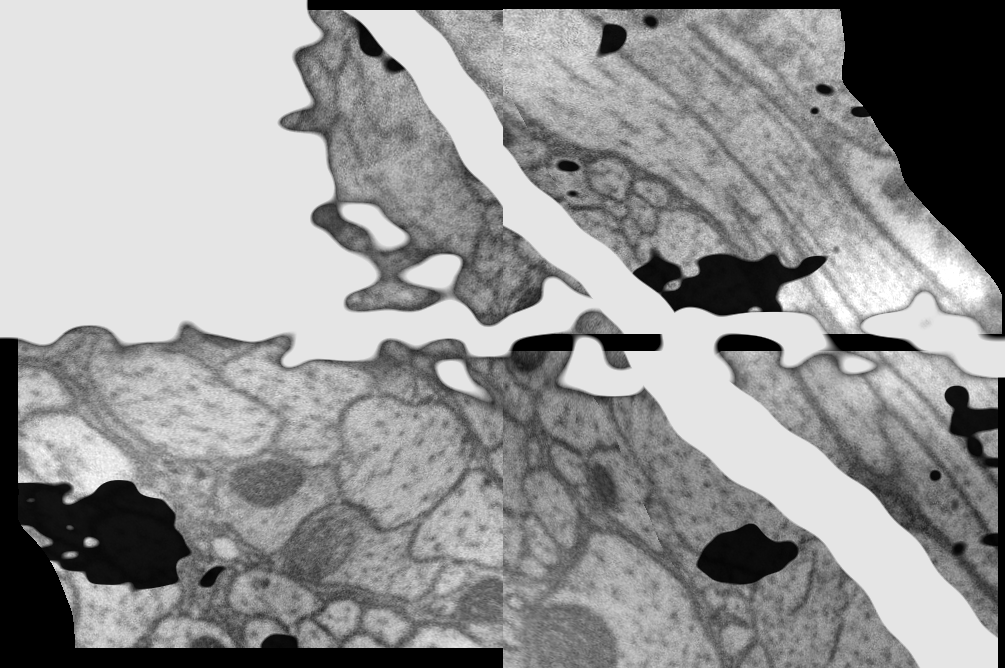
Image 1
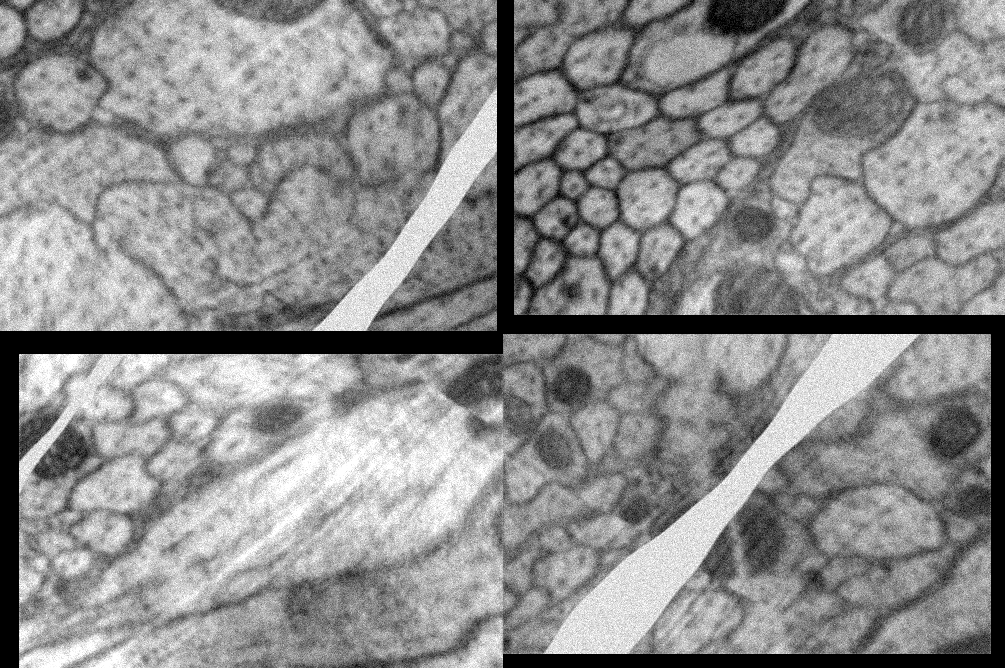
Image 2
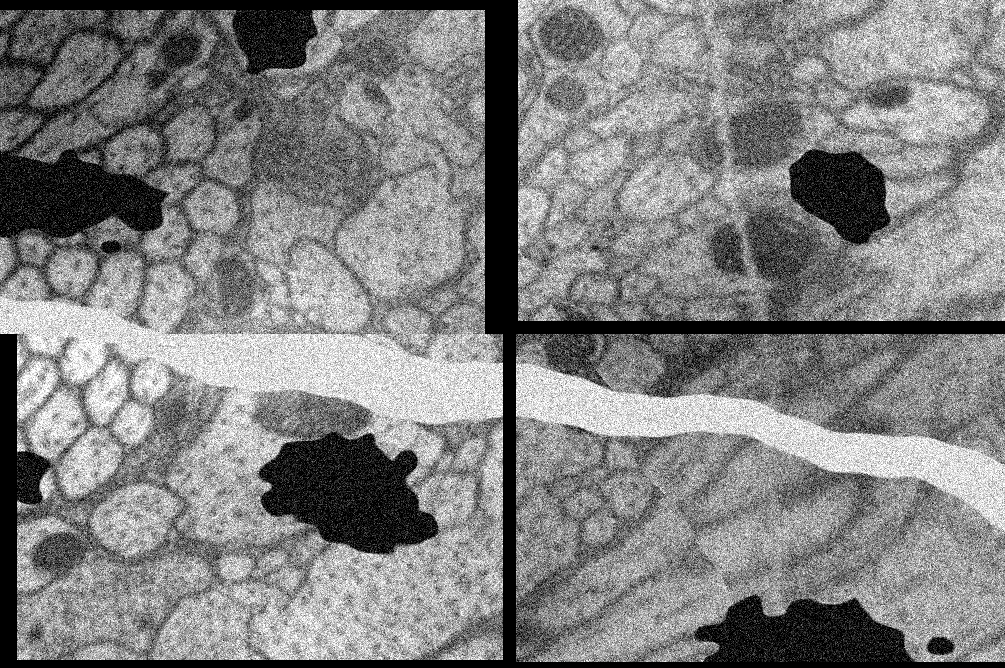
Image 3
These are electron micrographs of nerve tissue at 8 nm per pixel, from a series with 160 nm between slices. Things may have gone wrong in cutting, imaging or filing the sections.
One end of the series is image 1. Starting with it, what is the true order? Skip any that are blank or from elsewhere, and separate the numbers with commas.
1, 2, 3

